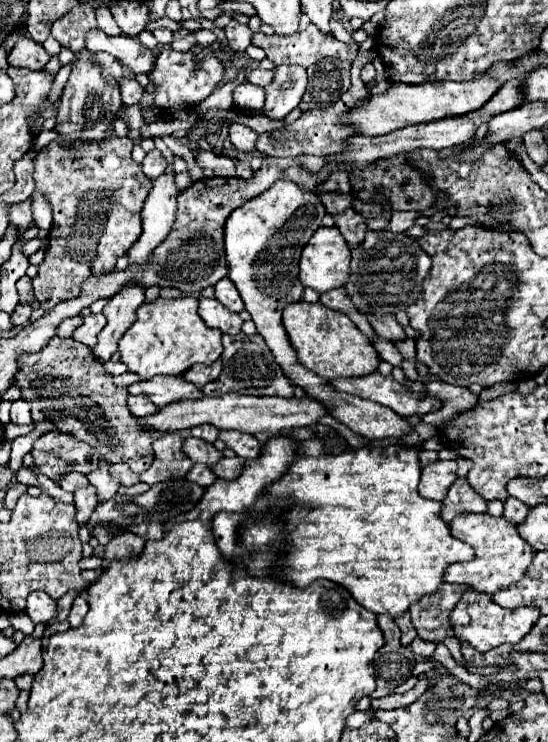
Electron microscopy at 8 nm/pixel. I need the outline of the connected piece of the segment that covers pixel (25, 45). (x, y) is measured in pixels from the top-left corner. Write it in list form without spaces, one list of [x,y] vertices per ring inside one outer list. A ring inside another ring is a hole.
[[[22,37],[8,55],[10,67],[24,67],[30,71],[42,71],[48,61],[50,55],[44,51],[44,47],[28,37]]]

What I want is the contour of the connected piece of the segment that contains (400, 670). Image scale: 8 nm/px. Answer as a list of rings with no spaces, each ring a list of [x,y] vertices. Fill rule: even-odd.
[[[378,615],[377,622],[384,633],[386,645],[376,653],[378,689],[370,695],[372,699],[390,695],[394,687],[404,683],[412,675],[412,667],[416,665],[412,649],[400,645],[400,629],[396,627],[396,623],[384,615]]]

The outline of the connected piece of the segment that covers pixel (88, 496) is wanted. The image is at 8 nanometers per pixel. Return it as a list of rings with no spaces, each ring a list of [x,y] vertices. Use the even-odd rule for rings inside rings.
[[[92,485],[84,487],[84,489],[78,489],[74,493],[74,505],[76,507],[96,507],[100,501],[96,499],[96,489]]]

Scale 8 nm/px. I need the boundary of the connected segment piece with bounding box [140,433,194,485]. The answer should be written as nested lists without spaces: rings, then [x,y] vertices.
[[[166,433],[154,441],[154,463],[148,471],[140,475],[140,481],[148,485],[156,485],[164,479],[178,479],[186,477],[190,467],[194,465],[188,455],[182,453],[182,435],[180,433]]]

